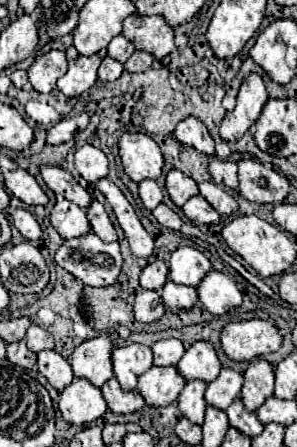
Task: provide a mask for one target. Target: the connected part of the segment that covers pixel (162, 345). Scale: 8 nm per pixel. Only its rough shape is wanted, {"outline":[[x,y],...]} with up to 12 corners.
{"outline":[[180,339],[152,345],[154,365],[176,365],[184,355]]}

